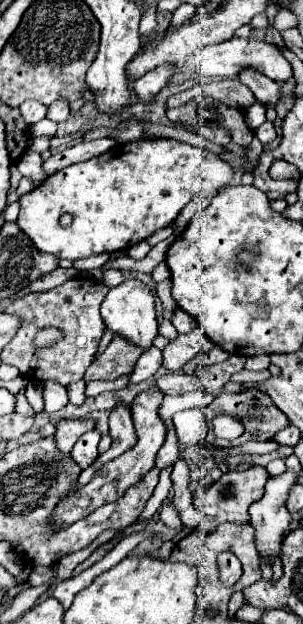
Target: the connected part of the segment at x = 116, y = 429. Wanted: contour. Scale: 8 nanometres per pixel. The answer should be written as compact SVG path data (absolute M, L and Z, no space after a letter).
M124 403L116 405L116 409L112 411L112 415L110 415L110 429L108 429L108 435L112 437L112 445L110 445L110 449L108 449L106 453L102 453L102 455L100 455L88 469L84 469L84 471L80 473L80 479L76 481L74 491L80 489L80 487L84 487L84 485L92 479L92 475L94 475L94 471L96 471L98 467L102 467L104 463L116 459L118 455L122 455L124 451L128 451L130 447L134 447L134 443L136 443L136 431L134 431L134 425L132 425L130 409L128 409Z

